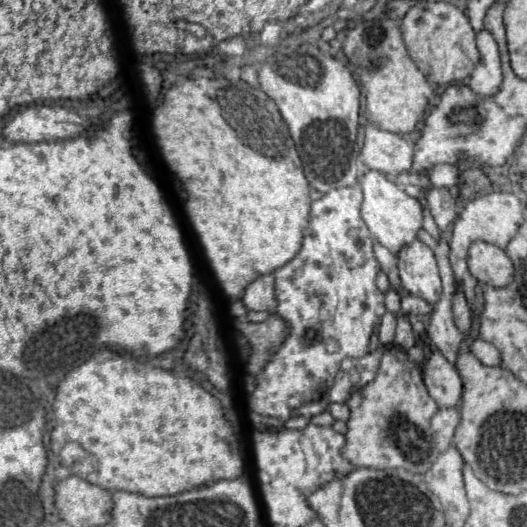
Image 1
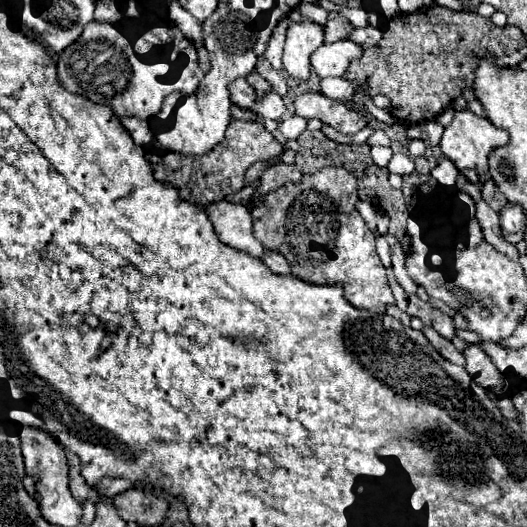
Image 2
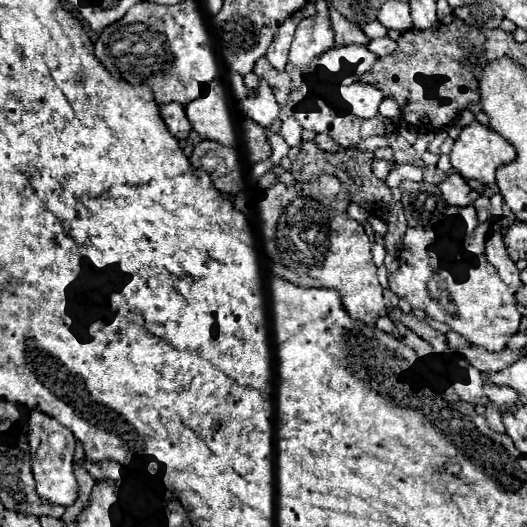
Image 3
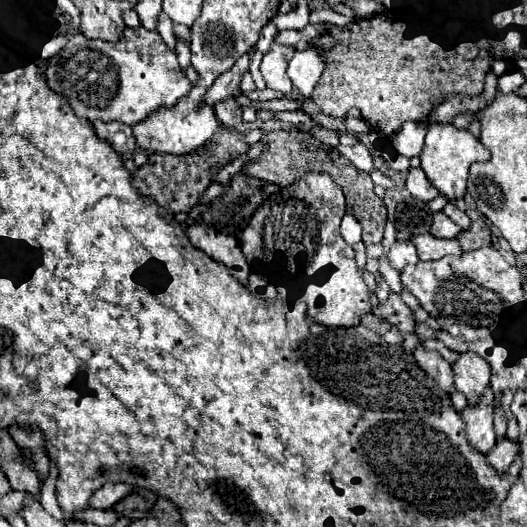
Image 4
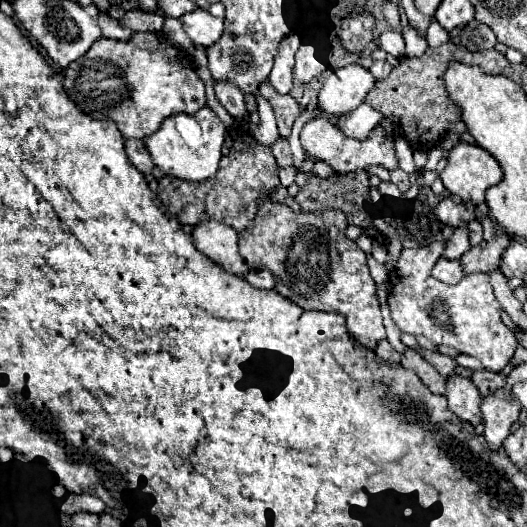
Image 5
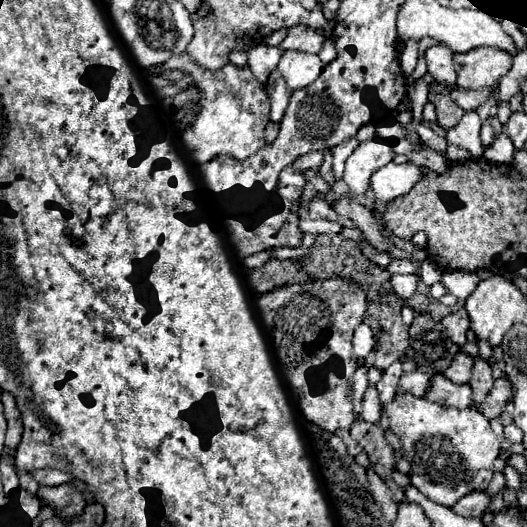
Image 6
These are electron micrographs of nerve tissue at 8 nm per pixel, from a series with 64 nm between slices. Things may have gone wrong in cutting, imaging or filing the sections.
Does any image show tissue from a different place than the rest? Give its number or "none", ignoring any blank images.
1

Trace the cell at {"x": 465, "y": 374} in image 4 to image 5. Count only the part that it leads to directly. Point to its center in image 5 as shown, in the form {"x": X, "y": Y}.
{"x": 464, "y": 400}

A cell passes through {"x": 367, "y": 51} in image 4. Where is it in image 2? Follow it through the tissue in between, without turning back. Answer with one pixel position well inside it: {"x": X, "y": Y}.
{"x": 426, "y": 60}

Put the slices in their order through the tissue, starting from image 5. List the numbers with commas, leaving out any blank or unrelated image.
5, 3, 2, 6, 4

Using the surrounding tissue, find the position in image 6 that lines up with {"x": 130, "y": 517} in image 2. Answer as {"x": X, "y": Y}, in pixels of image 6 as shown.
{"x": 41, "y": 509}

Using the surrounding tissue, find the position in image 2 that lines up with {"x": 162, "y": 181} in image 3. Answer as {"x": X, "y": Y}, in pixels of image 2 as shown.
{"x": 130, "y": 195}

